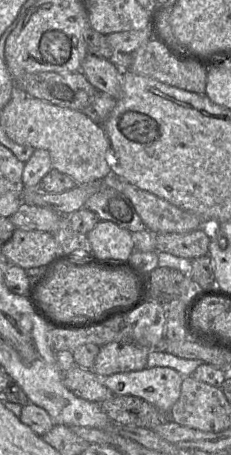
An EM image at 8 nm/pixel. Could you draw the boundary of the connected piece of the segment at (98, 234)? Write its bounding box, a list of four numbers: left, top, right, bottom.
[86,221,134,263]

